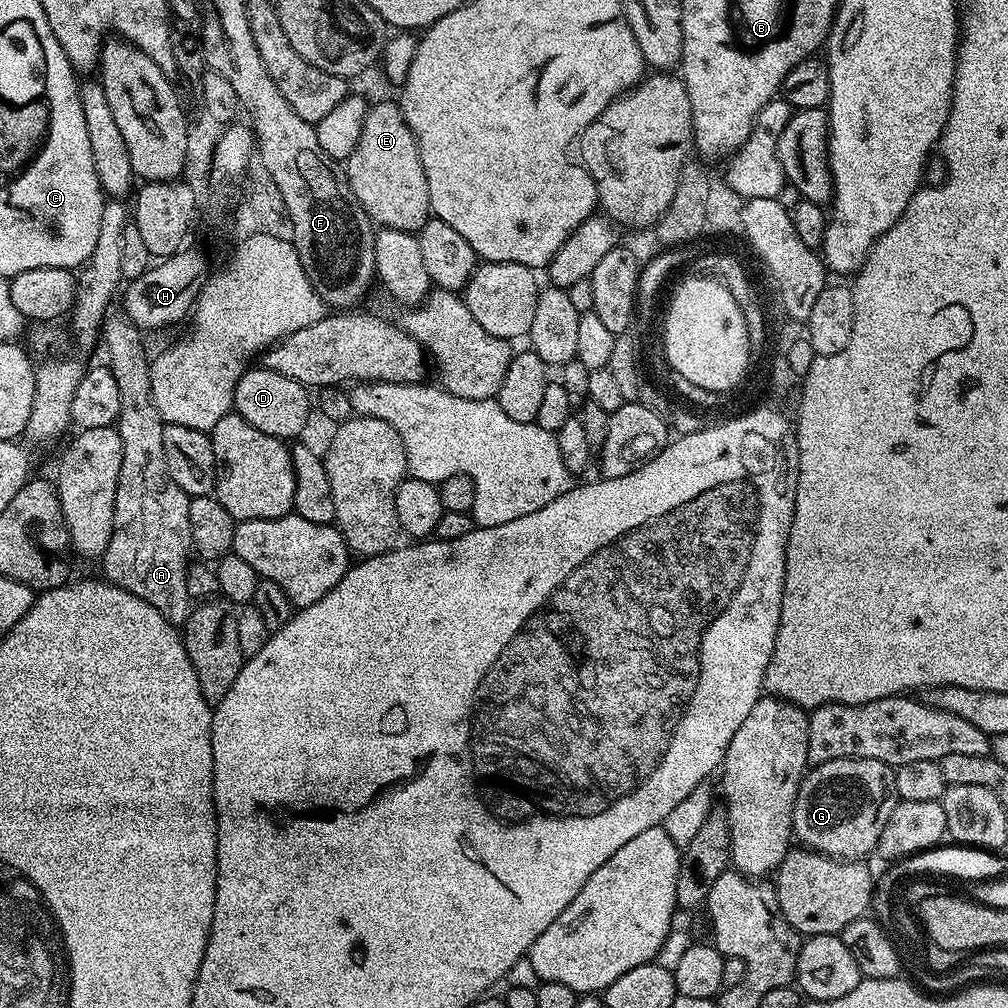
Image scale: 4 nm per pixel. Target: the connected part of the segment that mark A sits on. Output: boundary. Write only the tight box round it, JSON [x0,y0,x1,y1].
[102,314,194,626]

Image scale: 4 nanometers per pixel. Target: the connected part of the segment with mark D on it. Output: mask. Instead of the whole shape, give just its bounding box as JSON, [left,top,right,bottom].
[232,366,308,442]

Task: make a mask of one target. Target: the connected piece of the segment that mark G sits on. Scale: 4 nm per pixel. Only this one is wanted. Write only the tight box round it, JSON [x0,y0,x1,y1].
[792,760,898,860]

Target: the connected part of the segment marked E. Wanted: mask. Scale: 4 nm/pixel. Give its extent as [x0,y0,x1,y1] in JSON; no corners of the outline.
[346,100,432,234]

